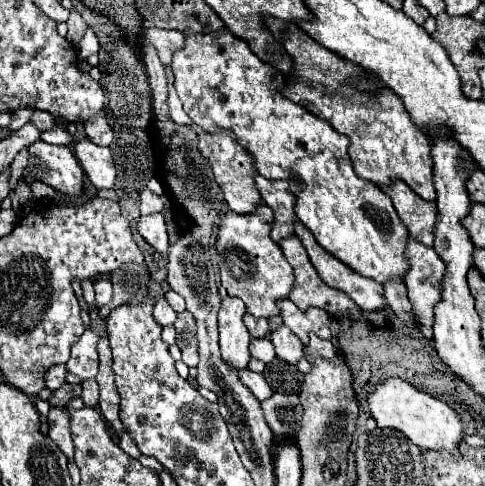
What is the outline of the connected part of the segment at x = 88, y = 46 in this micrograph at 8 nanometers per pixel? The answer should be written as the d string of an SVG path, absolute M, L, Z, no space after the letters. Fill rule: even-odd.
M88 28L86 34L82 36L82 42L78 44L78 52L80 52L80 58L88 58L90 54L98 52L98 38L92 28Z

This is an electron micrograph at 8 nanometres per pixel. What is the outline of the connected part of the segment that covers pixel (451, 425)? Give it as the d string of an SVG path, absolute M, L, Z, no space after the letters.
M386 378L374 386L368 394L368 408L378 428L400 430L408 440L424 450L448 450L454 452L462 440L462 422L460 416L446 404L432 398L426 392L416 390L402 378Z

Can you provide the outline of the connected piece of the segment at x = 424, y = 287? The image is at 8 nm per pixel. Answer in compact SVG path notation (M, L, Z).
M408 240L406 258L410 262L410 270L404 280L414 316L420 326L432 328L434 306L440 302L442 292L444 262L434 252L434 248L428 248L416 240Z

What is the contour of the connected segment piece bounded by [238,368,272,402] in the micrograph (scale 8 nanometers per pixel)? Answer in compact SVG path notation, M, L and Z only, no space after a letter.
M246 368L246 370L240 370L238 376L240 376L240 382L256 396L258 402L268 400L268 396L272 396L272 388L268 386L268 382L264 380L262 374L256 374L256 372Z

